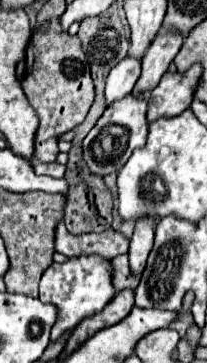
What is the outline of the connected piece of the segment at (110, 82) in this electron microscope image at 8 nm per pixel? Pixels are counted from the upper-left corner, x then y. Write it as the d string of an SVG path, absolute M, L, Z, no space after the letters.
M125 57L121 63L117 63L111 69L111 73L107 77L107 85L105 85L107 105L129 95L135 87L135 81L139 79L139 75L141 75L141 61Z

